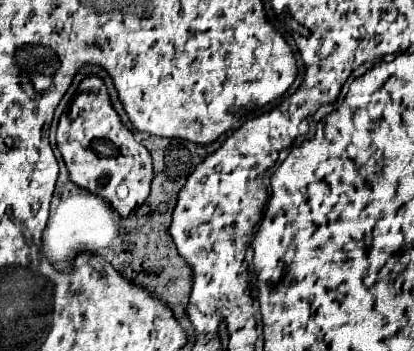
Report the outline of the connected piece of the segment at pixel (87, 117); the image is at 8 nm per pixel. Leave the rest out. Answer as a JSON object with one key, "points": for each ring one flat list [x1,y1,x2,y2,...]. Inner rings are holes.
{"points":[[90,75,80,83,70,111,66,111,64,119,60,119,56,143,70,179,78,187,104,197,122,217,128,217,146,201,152,181,152,157,148,149,122,125,110,105,106,85,100,77]]}

